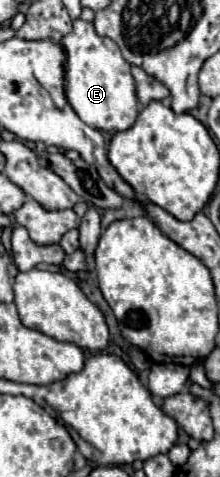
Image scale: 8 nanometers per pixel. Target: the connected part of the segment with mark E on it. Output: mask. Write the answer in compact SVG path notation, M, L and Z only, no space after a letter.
M79 18L73 22L73 30L61 40L61 46L67 52L65 94L77 116L97 130L121 132L131 128L141 106L135 96L131 64L121 56L117 44L111 38L97 36L93 24Z

